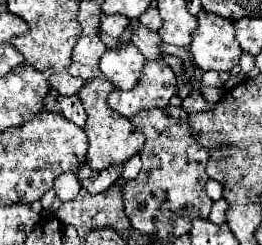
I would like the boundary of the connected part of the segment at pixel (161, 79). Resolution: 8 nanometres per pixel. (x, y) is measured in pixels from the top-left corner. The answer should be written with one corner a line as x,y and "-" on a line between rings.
164,60
154,64
146,62
144,76
132,90
114,90
108,96
108,106
126,118
134,118
146,108
168,106
168,100
176,94
176,80
172,68

